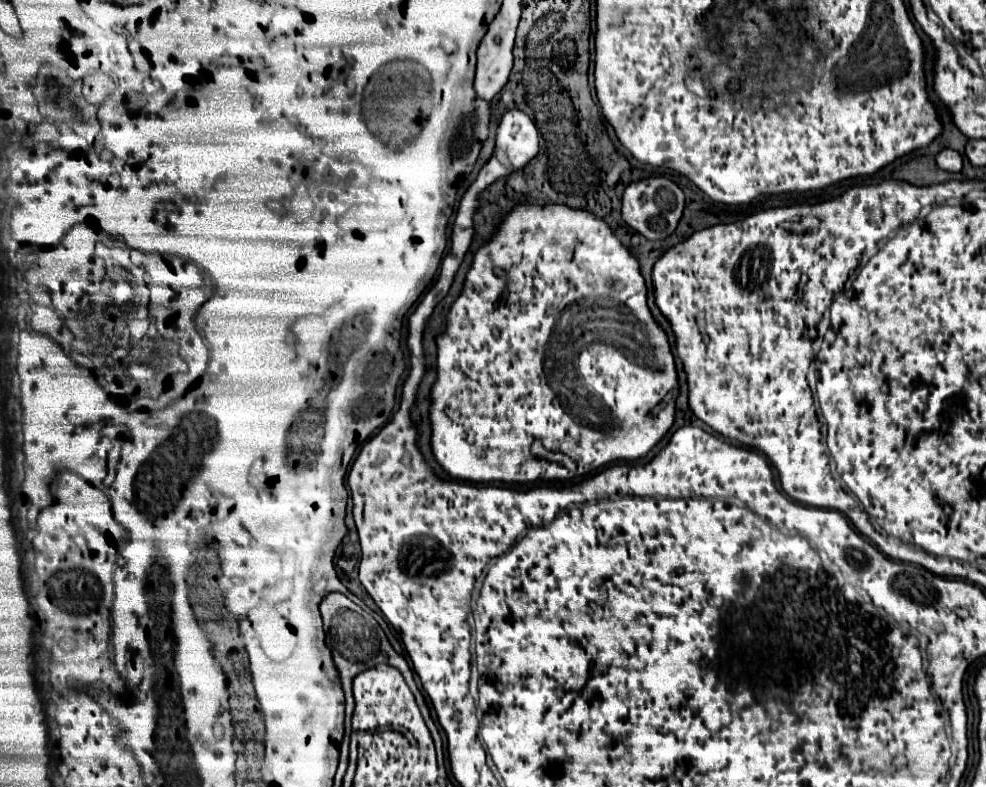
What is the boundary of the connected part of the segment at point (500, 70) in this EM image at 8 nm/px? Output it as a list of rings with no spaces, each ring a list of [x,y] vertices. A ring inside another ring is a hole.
[[[493,30],[485,34],[477,50],[475,92],[479,98],[491,100],[509,80],[513,68],[515,30]]]

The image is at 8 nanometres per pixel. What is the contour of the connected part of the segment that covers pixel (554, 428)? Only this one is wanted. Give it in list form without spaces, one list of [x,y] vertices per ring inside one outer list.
[[[523,204],[503,218],[495,238],[477,252],[477,258],[473,260],[473,266],[465,278],[463,292],[447,314],[447,330],[437,338],[437,382],[431,390],[433,402],[429,414],[433,426],[431,448],[435,460],[445,468],[445,472],[459,480],[517,484],[535,480],[571,480],[585,476],[599,466],[607,466],[609,462],[637,460],[645,456],[673,424],[677,388],[675,360],[665,332],[657,326],[649,306],[645,304],[645,280],[639,272],[637,258],[613,236],[611,228],[591,212],[571,210],[563,204]]]

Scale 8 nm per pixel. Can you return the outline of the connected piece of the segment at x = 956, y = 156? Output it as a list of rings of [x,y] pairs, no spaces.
[[[945,148],[937,154],[937,164],[941,170],[947,170],[947,172],[961,172],[963,168],[963,158],[959,152],[951,150],[951,148]]]

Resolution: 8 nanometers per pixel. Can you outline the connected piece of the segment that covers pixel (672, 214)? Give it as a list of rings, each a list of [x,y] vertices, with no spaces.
[[[665,176],[645,178],[625,188],[623,200],[621,200],[621,218],[625,220],[627,226],[631,226],[635,232],[639,232],[647,240],[665,240],[675,232],[683,206],[685,206],[685,196],[675,182],[671,182]]]

